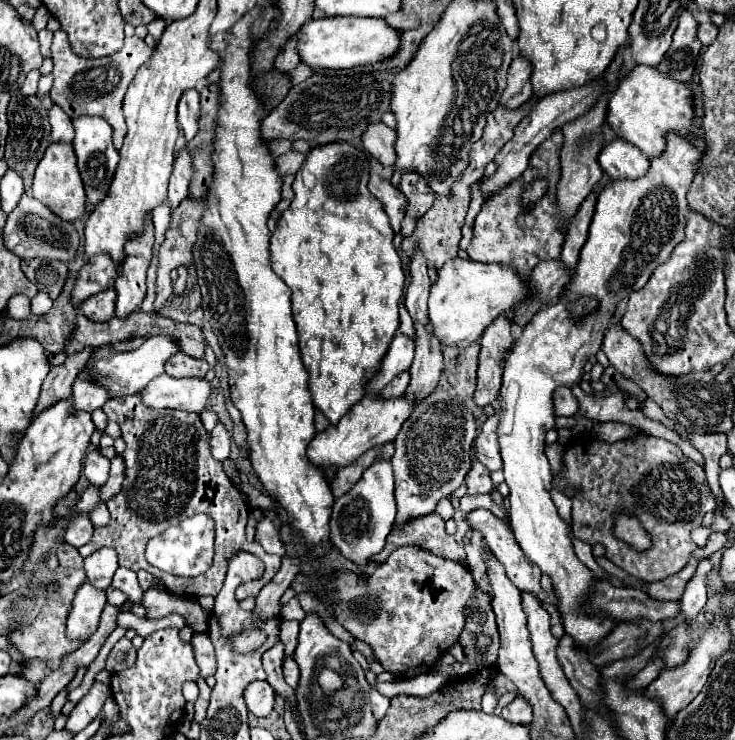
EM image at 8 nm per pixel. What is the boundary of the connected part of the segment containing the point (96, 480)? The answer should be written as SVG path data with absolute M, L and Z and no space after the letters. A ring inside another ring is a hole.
M98 449L90 451L84 459L84 475L92 485L104 485L110 471L110 459L106 459Z

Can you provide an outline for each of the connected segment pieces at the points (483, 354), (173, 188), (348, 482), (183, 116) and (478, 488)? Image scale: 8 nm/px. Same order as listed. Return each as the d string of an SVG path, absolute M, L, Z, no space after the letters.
M498 317L490 329L484 331L480 339L480 365L478 365L478 385L474 393L474 403L486 407L494 403L502 385L502 365L508 349L512 347L514 337L510 333L510 323Z
M184 147L174 161L174 171L170 175L170 185L168 185L168 201L172 209L176 209L180 201L188 197L188 183L190 183L192 173L194 173L194 167L190 161L190 153Z
M386 443L386 445L382 445L382 447L378 445L378 447L374 447L374 449L368 449L362 457L358 457L358 461L350 463L348 467L338 469L336 479L330 481L330 487L332 487L334 497L344 495L352 485L356 485L358 479L362 477L362 473L364 473L374 461L378 461L380 455L382 455L382 459L390 459L390 457L394 455L394 445L392 445L392 443Z
M190 89L180 97L178 103L178 125L186 141L190 141L198 133L198 119L200 119L200 95L196 89Z
M472 459L472 469L466 475L466 485L468 485L468 493L470 495L474 495L474 493L490 495L492 489L494 489L488 469L482 463L478 463L476 459Z

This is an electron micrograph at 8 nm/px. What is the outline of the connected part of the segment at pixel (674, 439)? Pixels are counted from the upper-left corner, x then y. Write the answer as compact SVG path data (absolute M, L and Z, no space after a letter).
M574 387L572 393L574 393L574 397L576 397L578 403L580 403L578 413L584 415L584 417L588 417L588 419L592 419L594 423L618 421L618 423L626 423L626 425L638 427L638 429L646 431L648 435L662 437L662 439L666 439L666 441L678 445L678 447L682 449L682 453L686 453L688 459L692 459L696 465L704 467L704 457L702 457L702 453L700 453L690 441L684 441L678 433L674 433L674 431L668 429L666 425L644 417L640 409L630 411L630 409L624 405L624 401L620 399L620 393L612 393L612 395L604 397L604 399L588 397L588 395L584 395L584 391L582 391L580 387Z

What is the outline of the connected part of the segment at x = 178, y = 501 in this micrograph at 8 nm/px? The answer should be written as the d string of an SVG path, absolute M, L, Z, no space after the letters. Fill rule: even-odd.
M138 395L108 399L102 407L108 421L116 421L122 429L122 439L126 443L124 465L126 477L122 481L120 493L108 501L110 523L104 527L94 527L94 537L78 549L82 557L98 551L100 547L112 547L118 553L120 567L128 567L132 571L146 569L156 579L162 581L166 591L180 597L200 597L200 595L218 595L222 589L228 559L234 553L248 551L260 557L266 565L264 577L258 581L250 581L242 585L242 599L254 597L280 569L280 557L268 555L262 545L256 541L246 541L244 527L248 521L248 505L242 493L232 485L232 481L224 475L222 463L210 455L208 439L210 435L200 423L198 413L174 411L174 409L148 409L140 403ZM206 513L216 521L216 555L212 567L198 579L178 579L172 575L154 569L146 557L144 549L148 539L162 533L166 527L180 523L188 515Z

